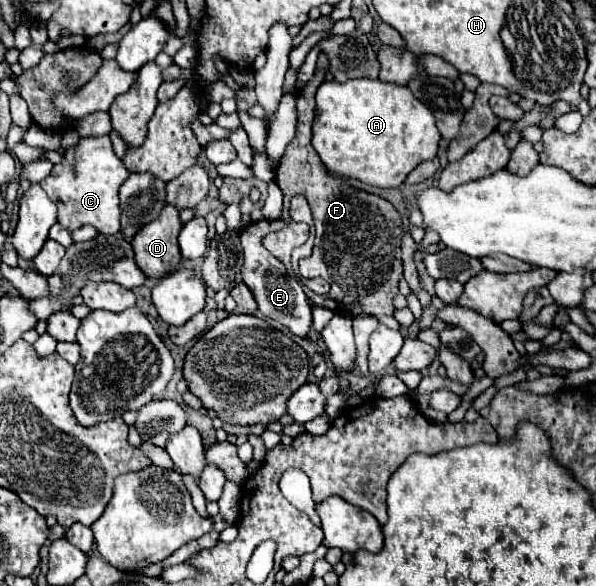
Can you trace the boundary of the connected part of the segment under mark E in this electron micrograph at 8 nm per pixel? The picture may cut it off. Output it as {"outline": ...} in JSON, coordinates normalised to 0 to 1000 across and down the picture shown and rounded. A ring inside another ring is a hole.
{"outline":[[[436,375],[436,379],[423,379],[419,386],[409,389],[409,396],[403,403],[406,406],[406,427],[409,427],[406,478],[423,495],[423,502],[433,515],[433,529],[446,543],[466,546],[497,573],[513,573],[520,563],[520,549],[523,549],[523,522],[520,522],[503,481],[497,474],[483,471],[473,447],[466,447],[466,440],[453,437],[450,427],[443,427],[443,420],[440,420],[440,406],[453,396],[470,392],[473,386],[477,386],[473,375]]]}

